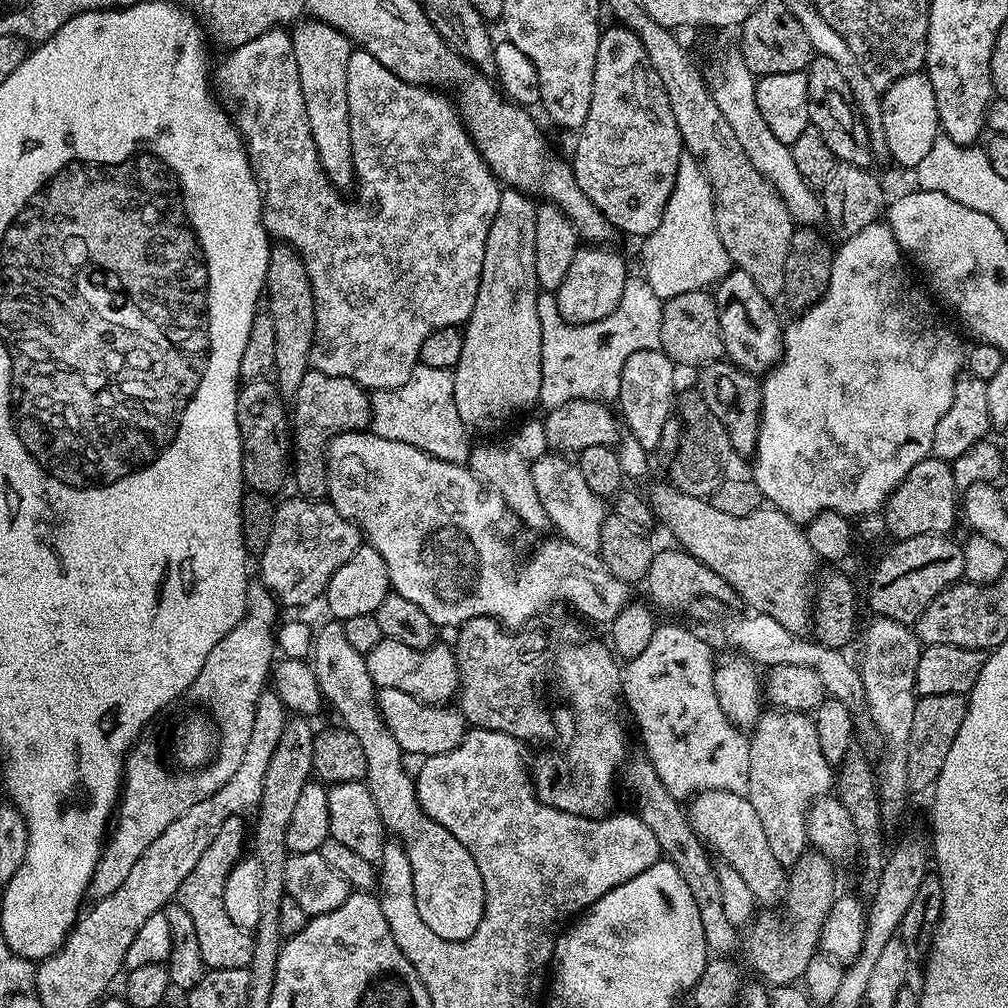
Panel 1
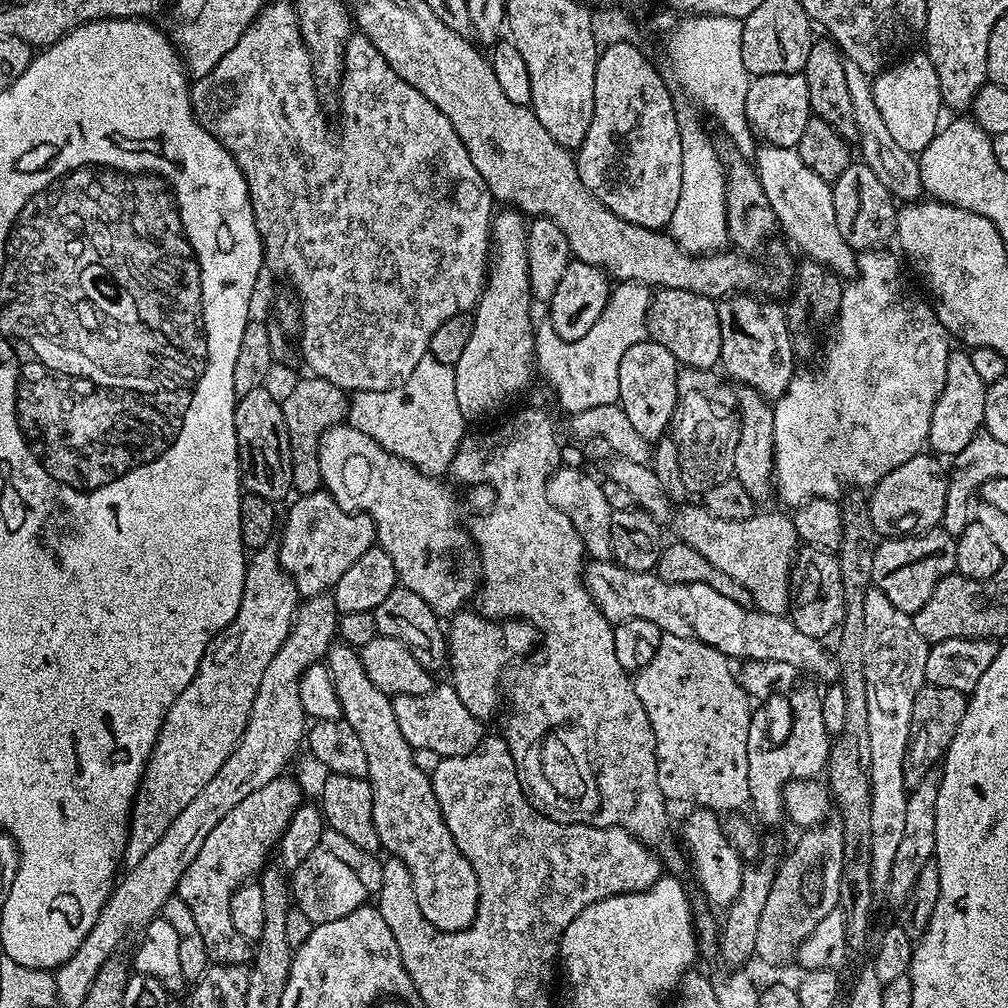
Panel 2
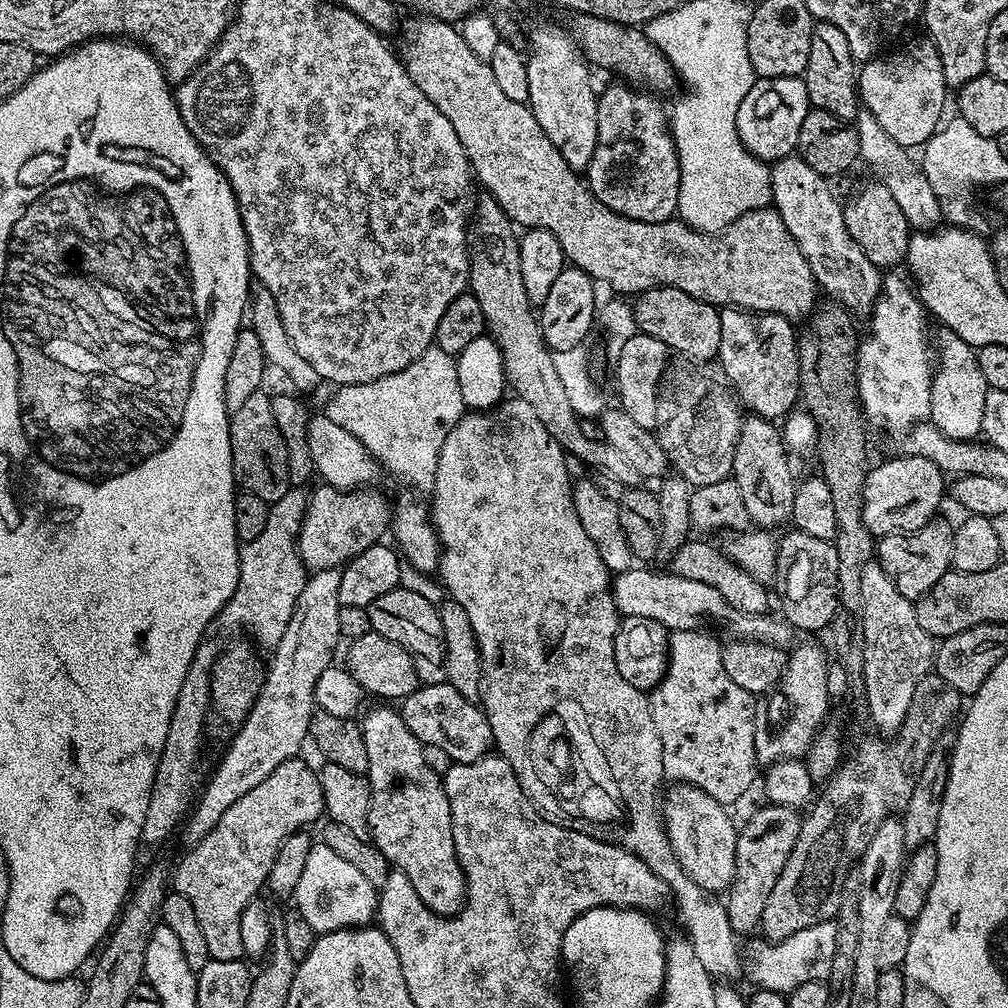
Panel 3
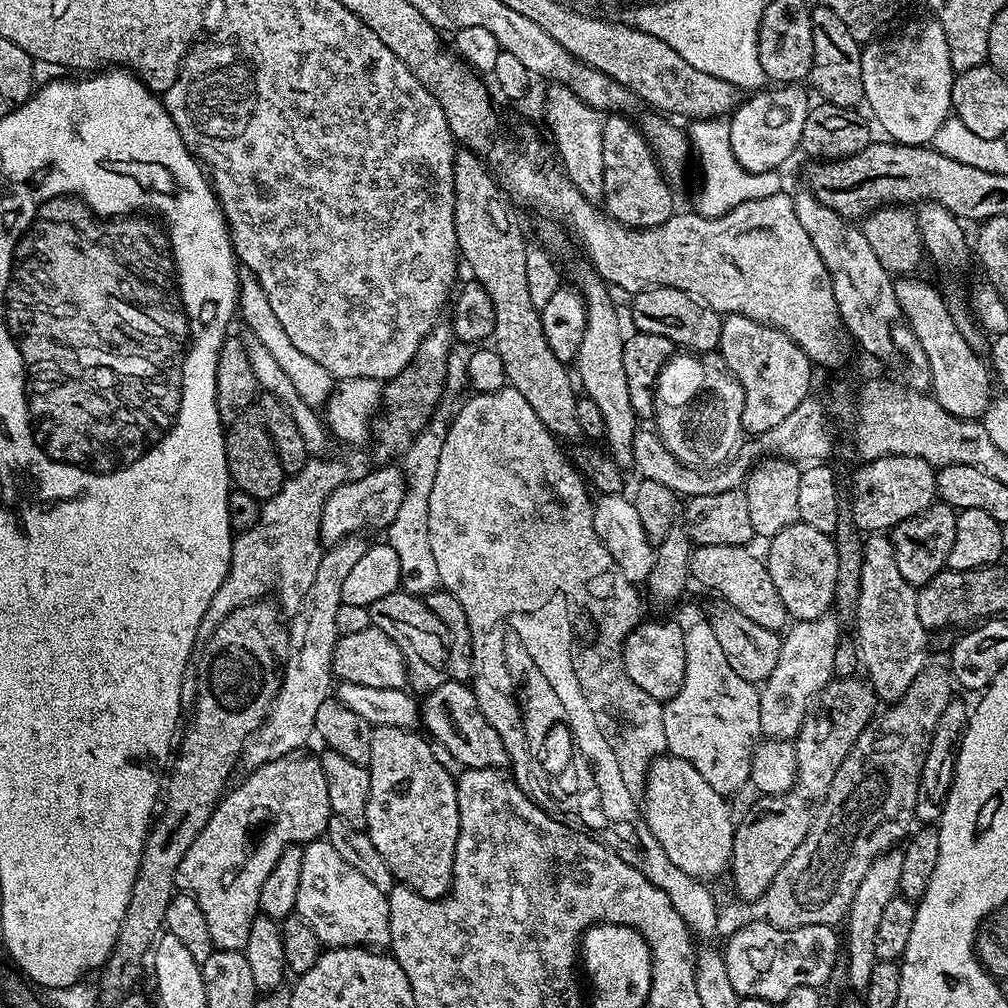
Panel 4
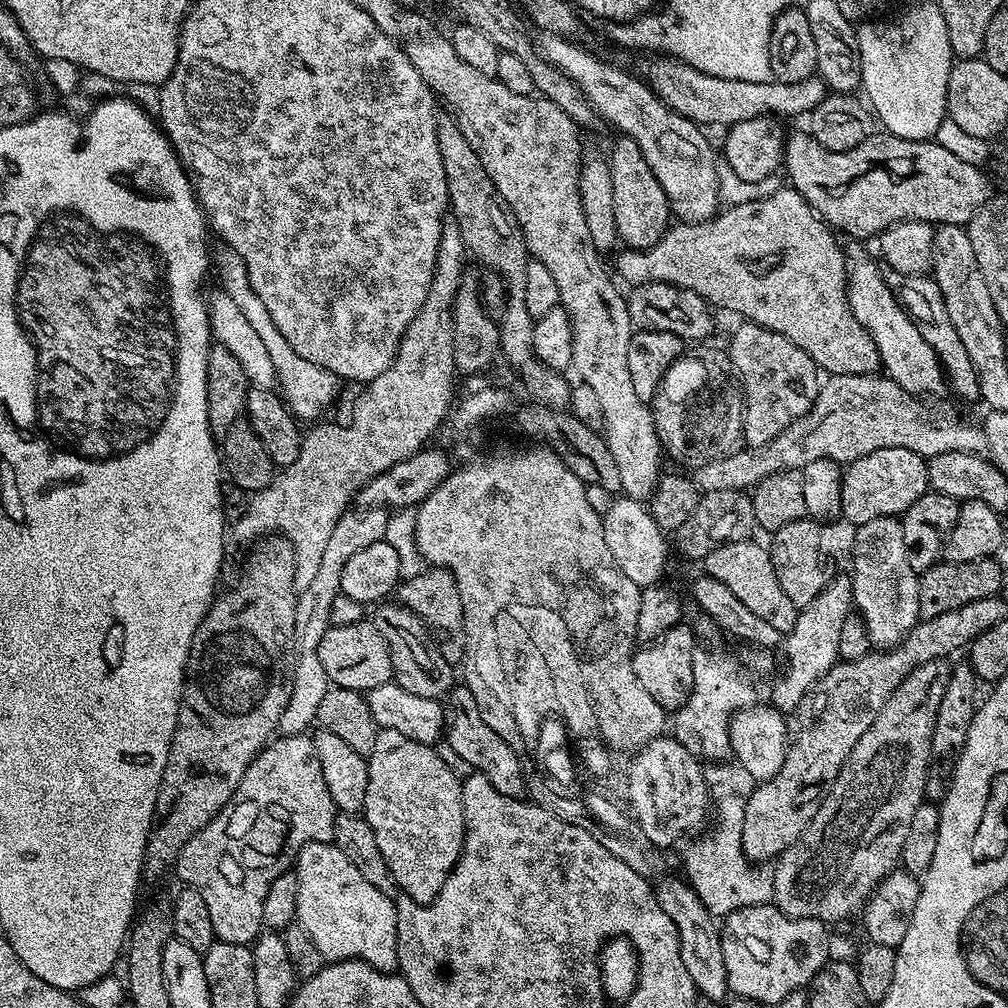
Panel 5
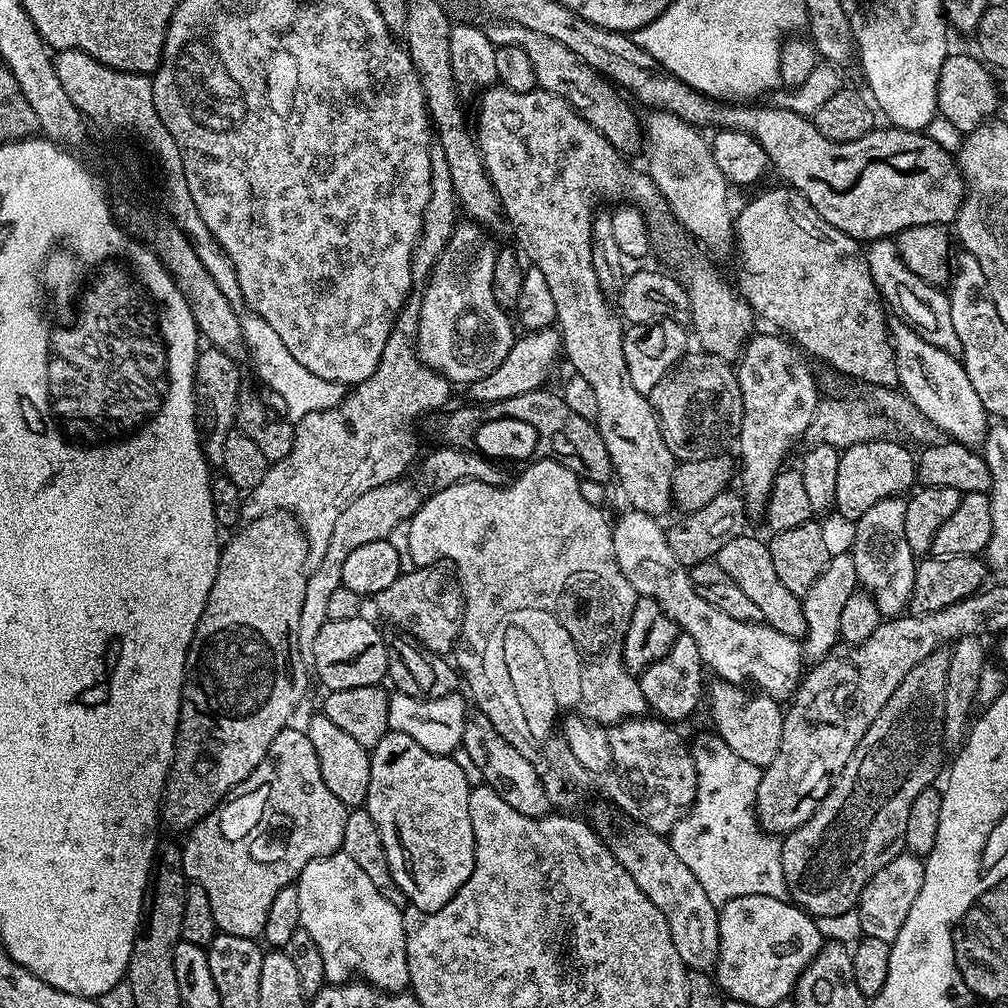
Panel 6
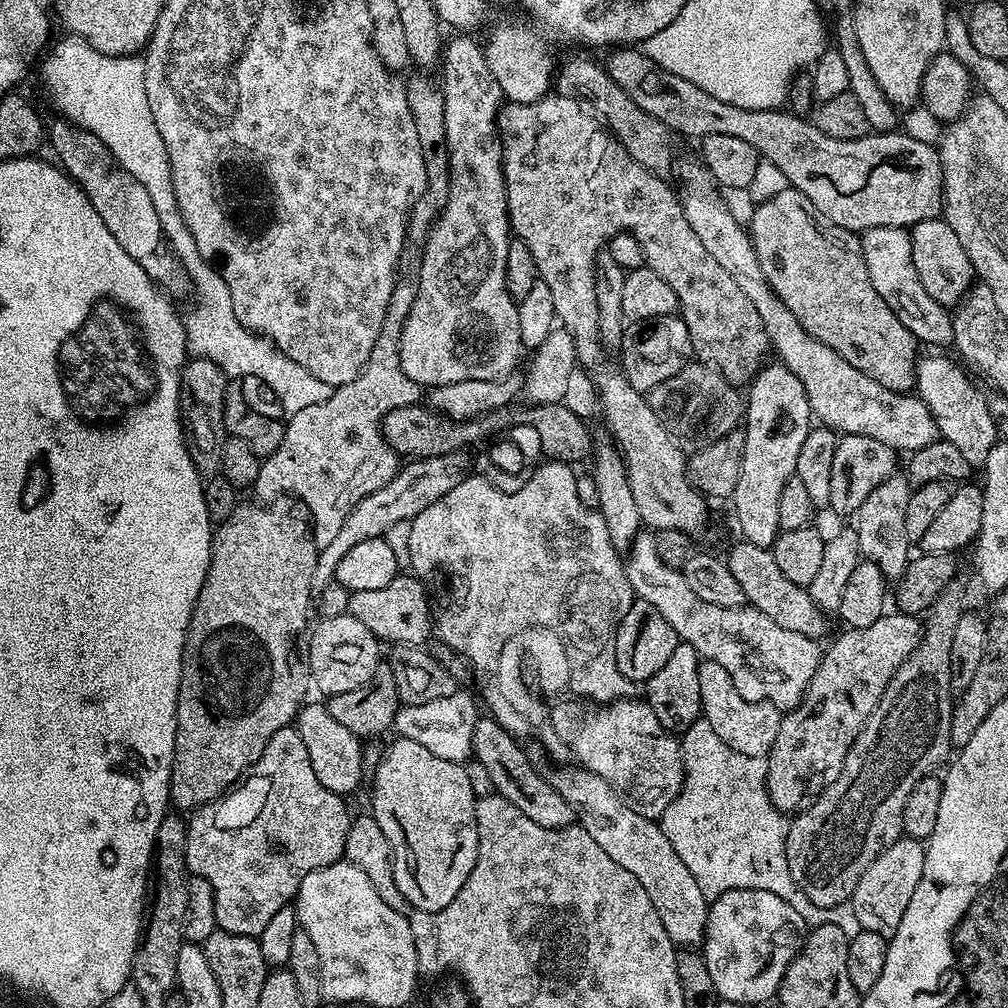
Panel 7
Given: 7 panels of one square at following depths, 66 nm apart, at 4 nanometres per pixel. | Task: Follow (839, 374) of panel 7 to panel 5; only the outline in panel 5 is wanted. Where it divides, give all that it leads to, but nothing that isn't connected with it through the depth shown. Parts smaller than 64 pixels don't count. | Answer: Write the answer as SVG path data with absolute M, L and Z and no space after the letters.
M540 32L537 37L534 43L544 61L573 80L588 99L588 105L607 123L614 124L617 133L629 136L638 150L642 150L646 166L650 166L654 178L658 178L668 195L671 215L685 224L713 219L722 201L720 179L716 173L718 160L712 157L712 144L704 137L705 129L663 104L639 75L631 76L616 64L603 64L594 53L558 34Z

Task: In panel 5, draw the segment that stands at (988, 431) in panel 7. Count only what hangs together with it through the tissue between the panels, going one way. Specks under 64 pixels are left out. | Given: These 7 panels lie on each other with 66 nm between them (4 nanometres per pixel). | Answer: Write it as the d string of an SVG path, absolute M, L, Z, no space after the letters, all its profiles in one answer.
M860 242L849 243L846 248L848 265L848 305L858 318L858 322L870 334L880 355L883 371L888 379L902 386L911 396L933 398L946 388L944 365L934 354L930 342L918 334L916 321L905 312L890 290L885 273L880 273L881 265L868 257L865 245Z

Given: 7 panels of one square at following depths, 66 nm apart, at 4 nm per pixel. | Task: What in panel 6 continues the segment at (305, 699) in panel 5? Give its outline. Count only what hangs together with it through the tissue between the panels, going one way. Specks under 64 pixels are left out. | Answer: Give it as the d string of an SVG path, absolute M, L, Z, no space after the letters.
M408 478L391 480L389 484L374 486L374 490L366 490L366 494L354 498L334 526L334 534L330 534L330 546L326 546L326 555L316 568L308 572L306 582L306 598L302 598L302 614L298 614L298 638L300 647L310 650L314 646L314 638L318 638L318 630L327 622L326 605L330 594L342 587L342 562L346 562L346 554L350 550L358 550L358 546L366 546L366 542L387 540L395 528L407 525L412 515L420 509L422 495Z

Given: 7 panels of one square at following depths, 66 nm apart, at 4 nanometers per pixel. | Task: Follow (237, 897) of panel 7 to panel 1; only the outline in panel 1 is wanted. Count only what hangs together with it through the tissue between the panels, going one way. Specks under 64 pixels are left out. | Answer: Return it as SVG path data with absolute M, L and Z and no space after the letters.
M232 816L224 823L222 830L202 850L202 858L198 858L194 870L186 874L182 886L176 892L176 900L190 914L198 934L198 946L202 950L202 962L205 969L214 968L248 968L252 958L253 937L234 922L230 922L230 914L226 914L222 894L226 886L226 878L230 870L245 855L244 824L240 816Z

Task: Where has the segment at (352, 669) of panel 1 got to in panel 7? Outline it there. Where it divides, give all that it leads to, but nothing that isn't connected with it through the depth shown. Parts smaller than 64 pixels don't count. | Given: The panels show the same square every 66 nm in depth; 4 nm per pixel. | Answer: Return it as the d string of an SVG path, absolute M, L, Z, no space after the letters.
M404 736L394 740L388 749L383 749L374 768L370 815L376 819L378 826L382 826L386 842L390 842L394 882L398 882L398 890L406 894L408 905L415 911L417 908L420 914L437 912L454 902L454 894L462 890L466 878L470 878L470 870L474 870L474 862L478 858L478 797L474 790L470 790L470 778L466 778L463 763L438 758L421 743Z

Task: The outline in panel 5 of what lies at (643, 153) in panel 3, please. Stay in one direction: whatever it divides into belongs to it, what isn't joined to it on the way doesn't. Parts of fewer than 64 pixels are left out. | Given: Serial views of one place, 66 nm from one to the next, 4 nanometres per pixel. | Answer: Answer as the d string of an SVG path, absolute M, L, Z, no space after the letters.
M626 134L612 148L610 155L610 182L614 186L614 223L618 225L619 243L632 250L654 246L670 227L668 195L662 190L658 178L646 166L642 150Z

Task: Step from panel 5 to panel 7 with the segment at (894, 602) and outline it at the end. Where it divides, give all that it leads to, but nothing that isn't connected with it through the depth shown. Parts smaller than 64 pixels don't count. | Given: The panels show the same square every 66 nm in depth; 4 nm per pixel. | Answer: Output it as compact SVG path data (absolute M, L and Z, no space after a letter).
M890 475L881 484L874 486L874 490L870 490L866 502L862 502L860 509L854 513L861 557L876 565L881 576L892 582L899 581L901 574L907 570L910 559L910 541L906 534L906 502L910 502L912 489L907 475Z

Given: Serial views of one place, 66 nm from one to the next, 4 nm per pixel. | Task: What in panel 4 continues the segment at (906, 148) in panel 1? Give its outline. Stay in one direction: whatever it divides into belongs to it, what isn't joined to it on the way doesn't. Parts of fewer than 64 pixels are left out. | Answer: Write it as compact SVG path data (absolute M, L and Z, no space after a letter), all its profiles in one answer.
M927 18L921 24L912 24L904 33L901 34L897 40L884 40L880 41L880 38L873 39L871 42L865 43L862 48L861 54L861 68L862 68L862 86L864 87L863 103L868 106L872 111L871 119L884 127L884 132L889 141L898 144L919 144L921 146L931 145L932 139L938 132L938 128L942 126L944 122L949 118L952 109L952 81L954 79L954 73L952 70L952 63L950 62L950 46L946 46L946 34L942 34L942 26L936 19Z

